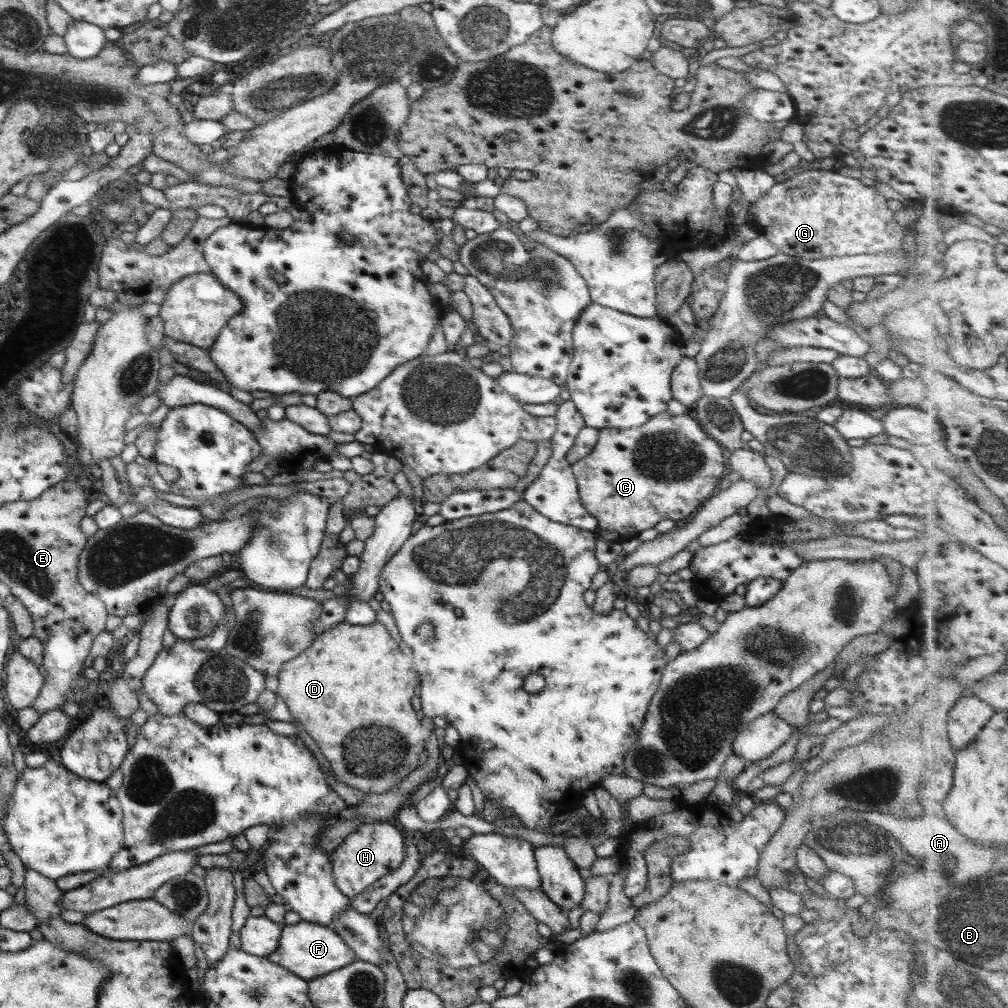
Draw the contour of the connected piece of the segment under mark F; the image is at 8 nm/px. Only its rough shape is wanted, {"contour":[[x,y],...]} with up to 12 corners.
{"contour":[[283,924],[269,962],[313,980],[357,960],[330,928]]}

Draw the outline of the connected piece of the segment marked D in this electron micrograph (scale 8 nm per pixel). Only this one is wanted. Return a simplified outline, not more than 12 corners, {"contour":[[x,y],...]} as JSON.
{"contour":[[339,622],[275,694],[338,782],[396,788],[420,764],[411,657]]}

